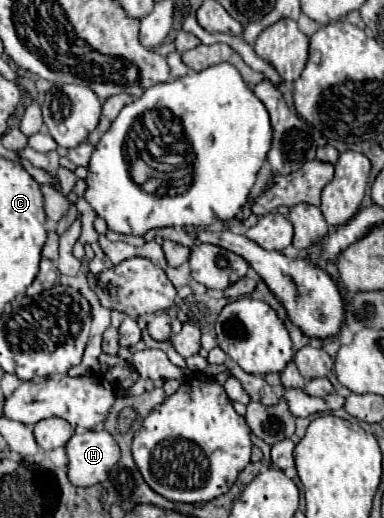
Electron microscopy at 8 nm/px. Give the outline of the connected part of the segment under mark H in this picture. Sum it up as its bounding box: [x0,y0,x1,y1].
[65,431,121,487]

